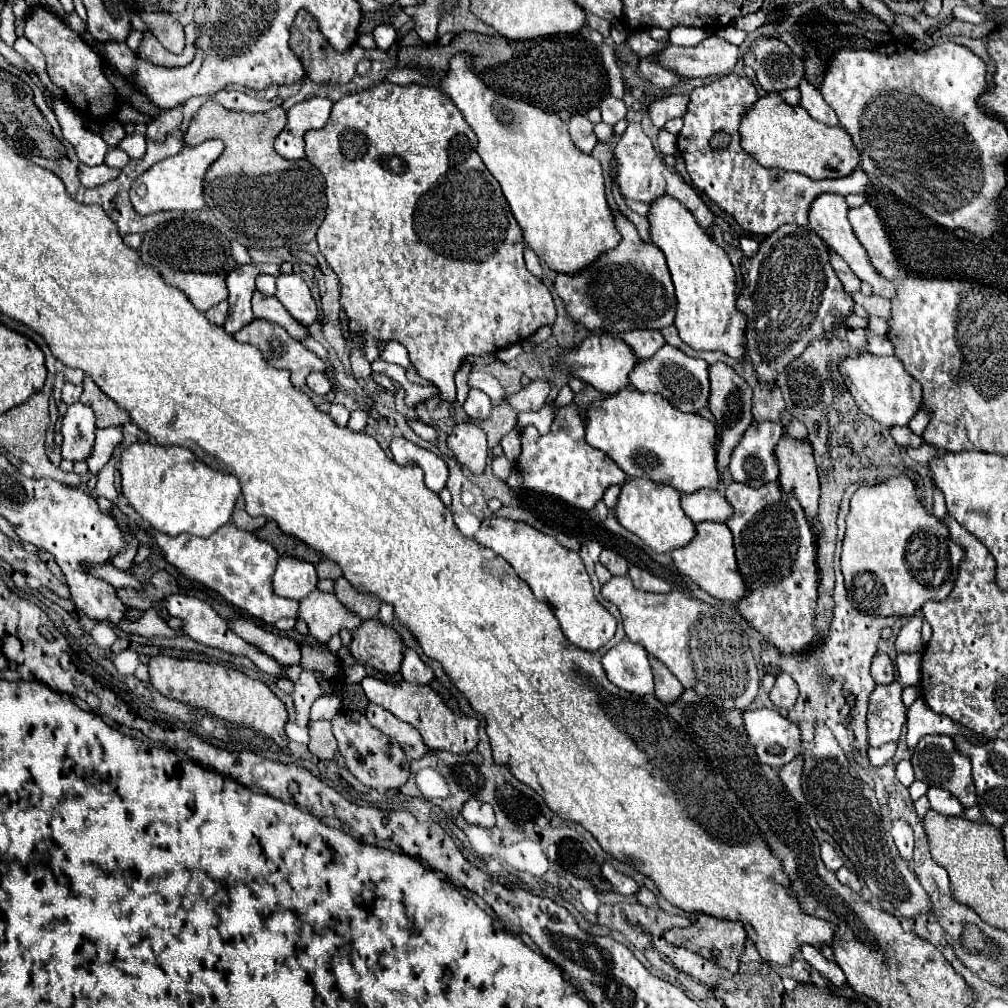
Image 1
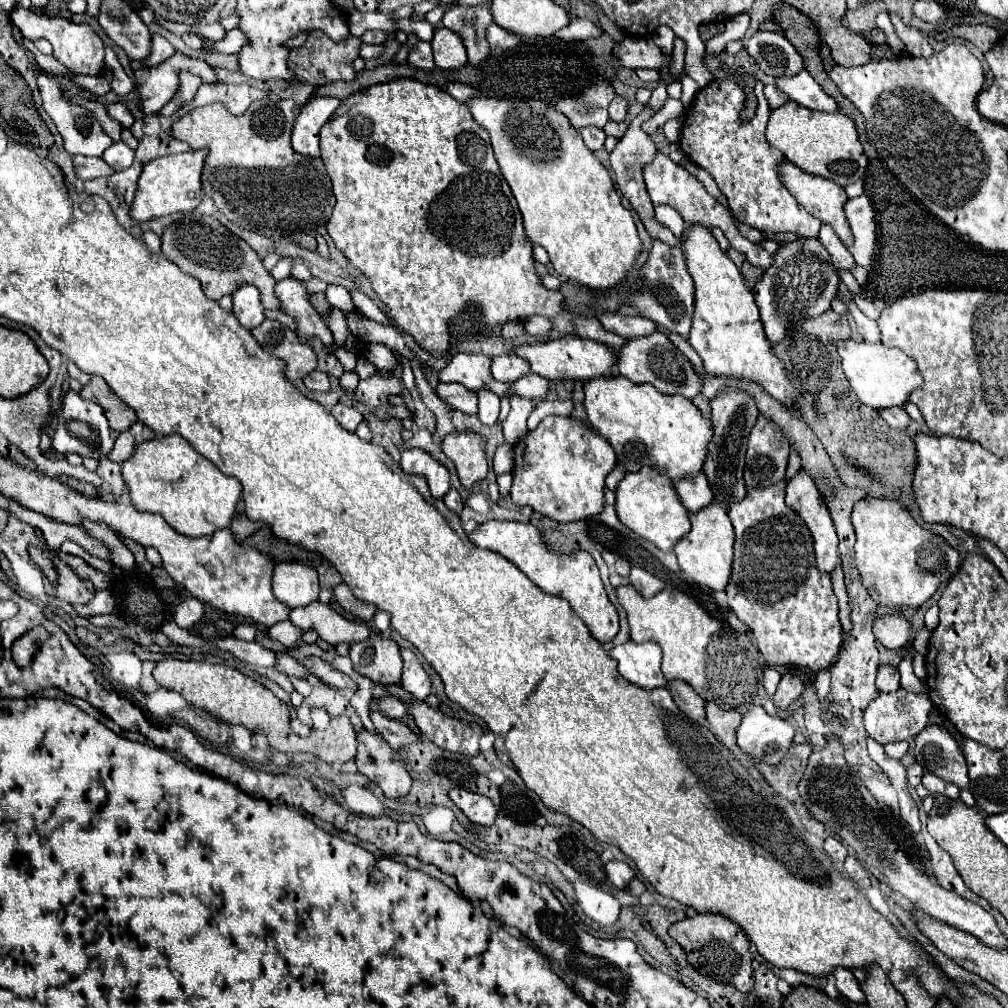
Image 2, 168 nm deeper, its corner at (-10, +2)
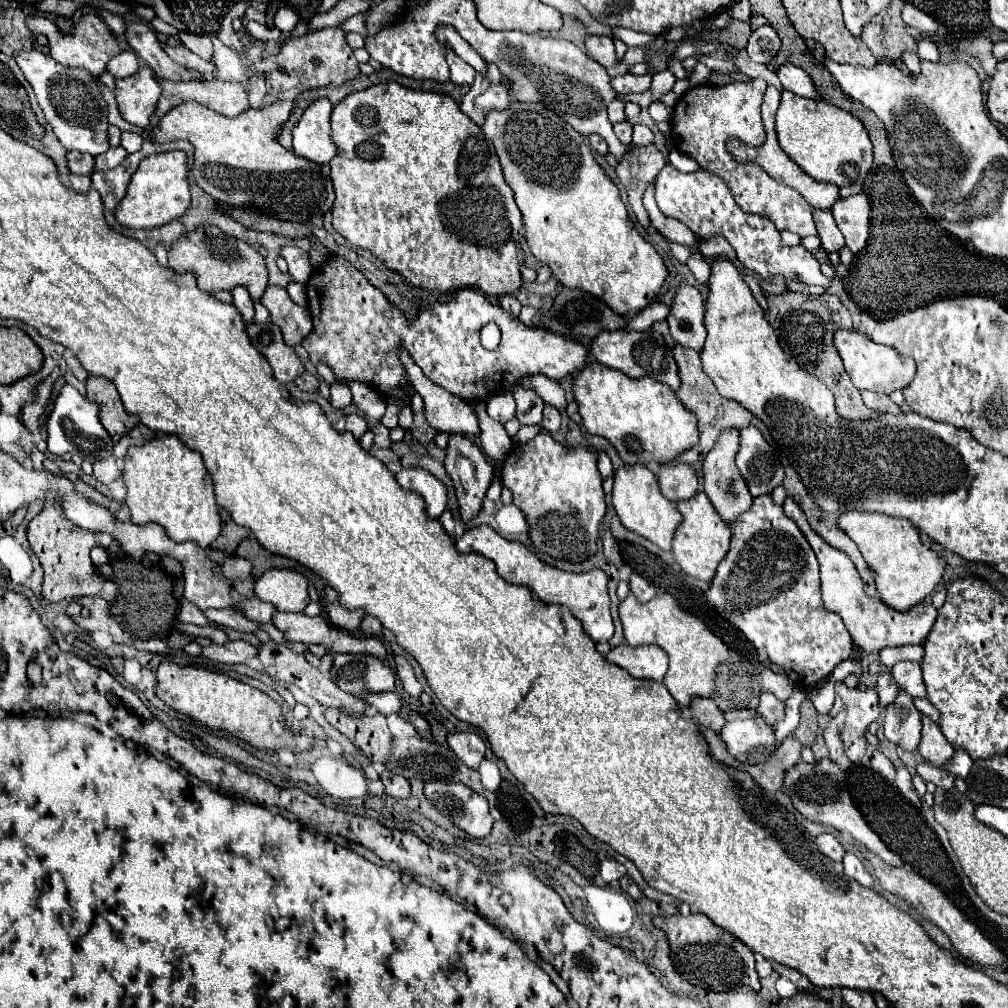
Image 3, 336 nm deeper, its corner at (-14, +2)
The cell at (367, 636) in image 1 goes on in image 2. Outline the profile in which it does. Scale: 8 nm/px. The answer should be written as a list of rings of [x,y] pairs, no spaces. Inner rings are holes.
[[[371,634],[365,642],[349,646],[349,658],[355,672],[369,678],[373,684],[397,684],[401,678],[401,652],[399,646],[381,636]]]

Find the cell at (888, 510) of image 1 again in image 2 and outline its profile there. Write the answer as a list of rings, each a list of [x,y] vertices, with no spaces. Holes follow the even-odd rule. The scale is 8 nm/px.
[[[859,500],[851,512],[851,524],[857,536],[855,564],[877,604],[919,608],[933,596],[939,584],[949,582],[959,570],[957,550],[921,528],[897,500]]]

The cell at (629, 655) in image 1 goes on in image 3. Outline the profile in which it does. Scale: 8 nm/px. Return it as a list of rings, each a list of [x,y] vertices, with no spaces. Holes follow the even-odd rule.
[[[619,644],[607,654],[607,660],[625,668],[633,678],[647,678],[661,682],[667,674],[667,654],[655,646]]]

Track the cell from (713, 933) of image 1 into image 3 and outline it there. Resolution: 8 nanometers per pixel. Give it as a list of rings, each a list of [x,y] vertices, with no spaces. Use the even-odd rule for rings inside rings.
[[[675,914],[669,918],[655,918],[653,924],[667,934],[675,968],[691,984],[715,992],[727,992],[739,986],[749,986],[755,992],[761,988],[759,976],[755,972],[753,952],[739,938],[713,924],[705,914]]]

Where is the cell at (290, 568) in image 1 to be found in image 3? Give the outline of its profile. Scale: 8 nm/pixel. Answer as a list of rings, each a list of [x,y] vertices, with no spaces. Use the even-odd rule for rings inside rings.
[[[267,570],[255,584],[255,594],[265,600],[275,604],[281,612],[303,612],[305,606],[309,604],[309,594],[307,594],[307,578],[297,572],[297,570]]]

